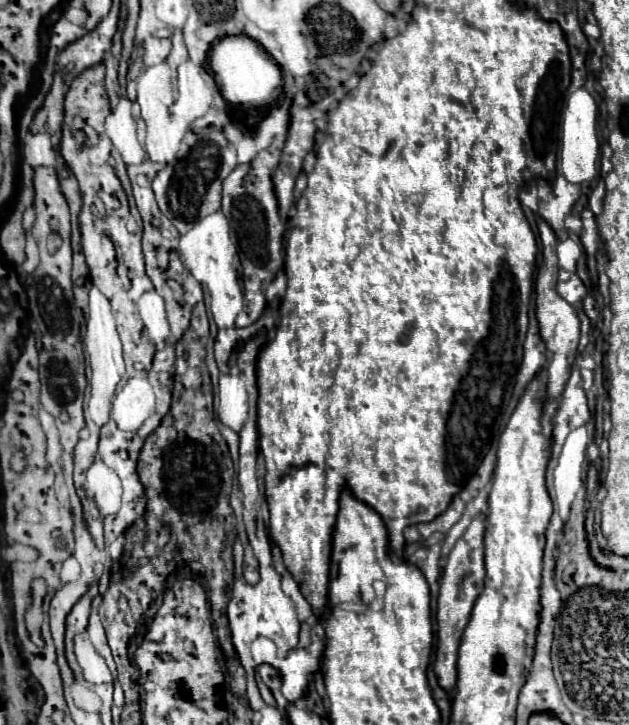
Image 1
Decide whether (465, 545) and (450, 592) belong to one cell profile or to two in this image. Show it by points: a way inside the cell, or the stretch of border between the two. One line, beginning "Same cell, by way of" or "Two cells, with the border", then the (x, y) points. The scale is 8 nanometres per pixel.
Same cell, by way of (450, 570)

